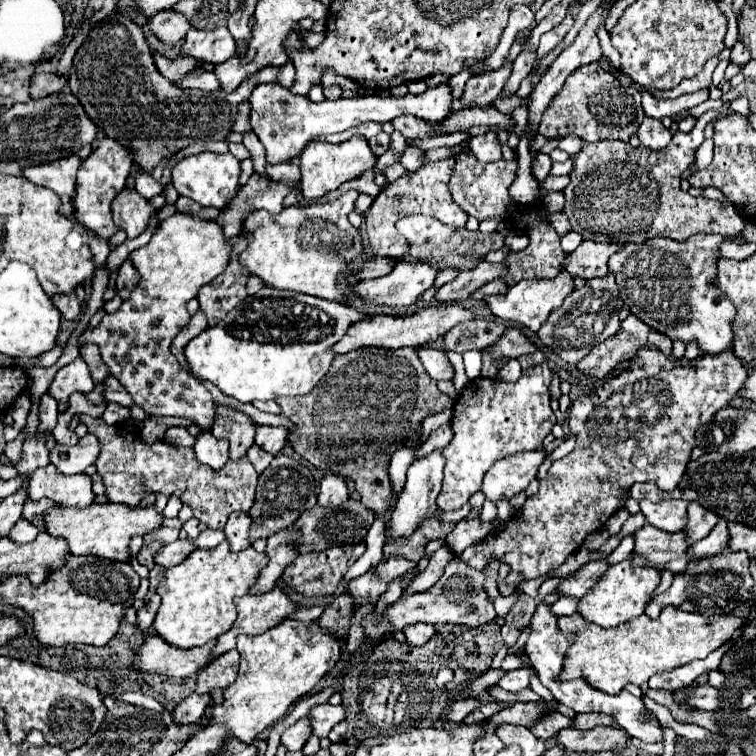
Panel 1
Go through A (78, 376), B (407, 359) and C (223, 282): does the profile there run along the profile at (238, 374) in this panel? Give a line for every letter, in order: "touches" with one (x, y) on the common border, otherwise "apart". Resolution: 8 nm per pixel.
A: apart
B: touches (313, 387)
C: touches (228, 312)

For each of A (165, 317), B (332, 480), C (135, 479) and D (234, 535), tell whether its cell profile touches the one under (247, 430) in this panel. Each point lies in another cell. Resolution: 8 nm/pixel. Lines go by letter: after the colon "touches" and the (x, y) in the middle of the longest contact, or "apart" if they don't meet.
A: touches (213, 416)
B: apart
C: touches (237, 459)
D: apart

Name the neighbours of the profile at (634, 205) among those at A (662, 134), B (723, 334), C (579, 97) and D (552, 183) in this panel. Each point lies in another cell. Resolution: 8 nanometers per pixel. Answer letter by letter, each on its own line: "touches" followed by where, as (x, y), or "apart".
A: touches (657, 149)
B: touches (698, 232)
C: touches (605, 139)
D: touches (567, 183)

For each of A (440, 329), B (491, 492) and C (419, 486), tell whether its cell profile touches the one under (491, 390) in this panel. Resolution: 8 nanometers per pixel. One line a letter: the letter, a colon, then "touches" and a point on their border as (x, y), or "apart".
A: apart
B: touches (503, 459)
C: touches (440, 489)

